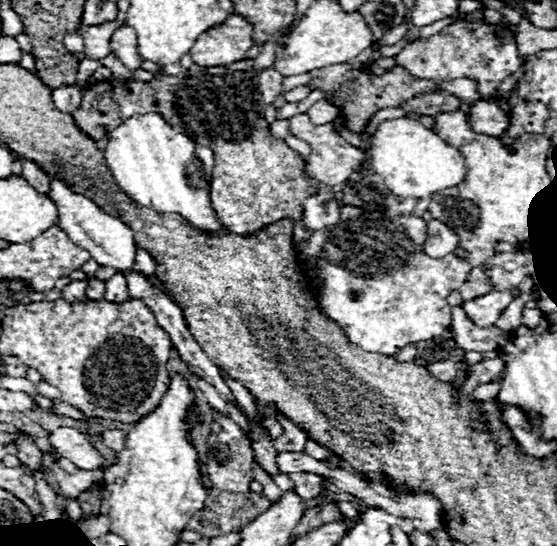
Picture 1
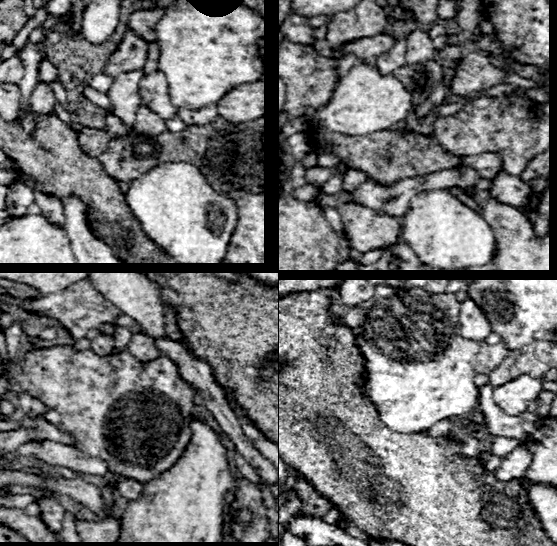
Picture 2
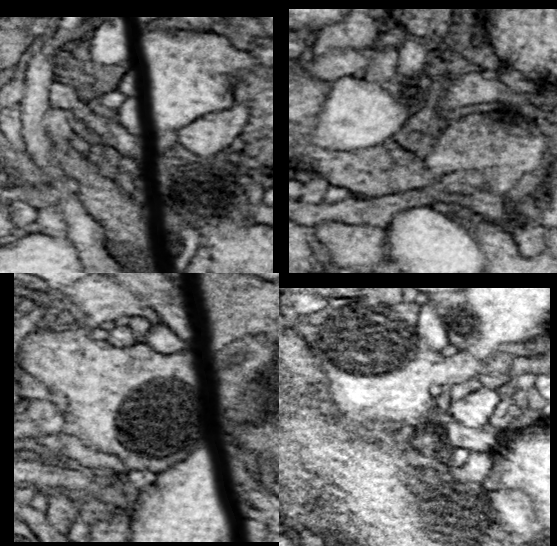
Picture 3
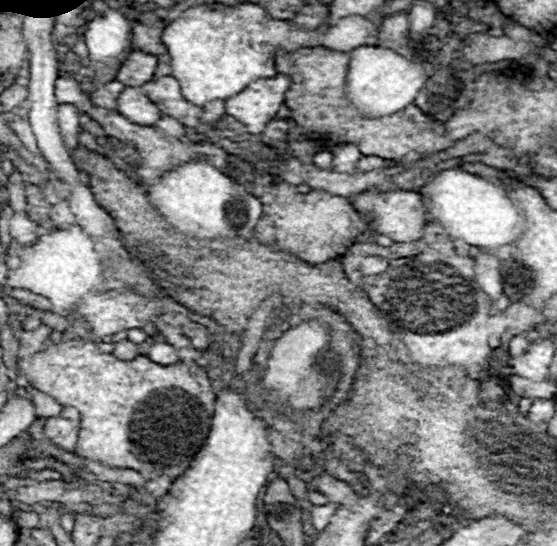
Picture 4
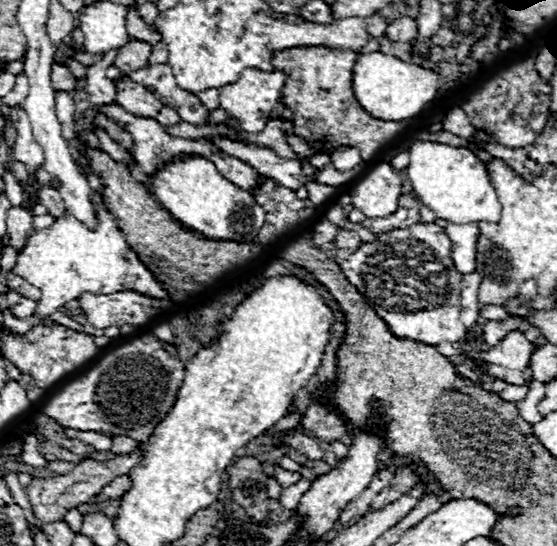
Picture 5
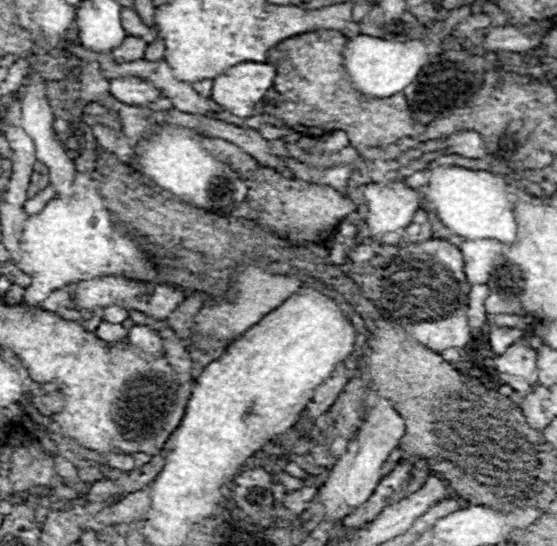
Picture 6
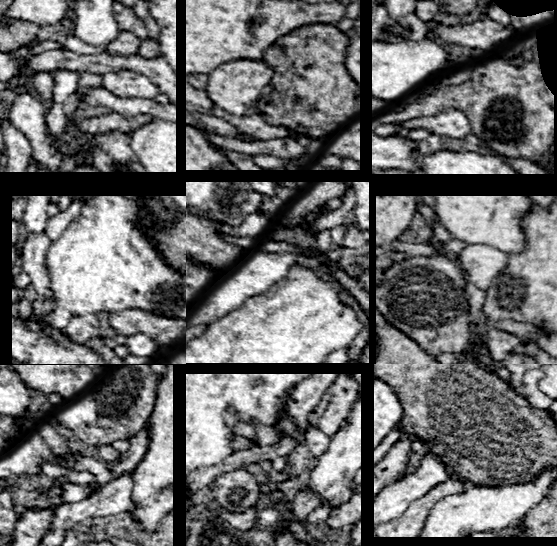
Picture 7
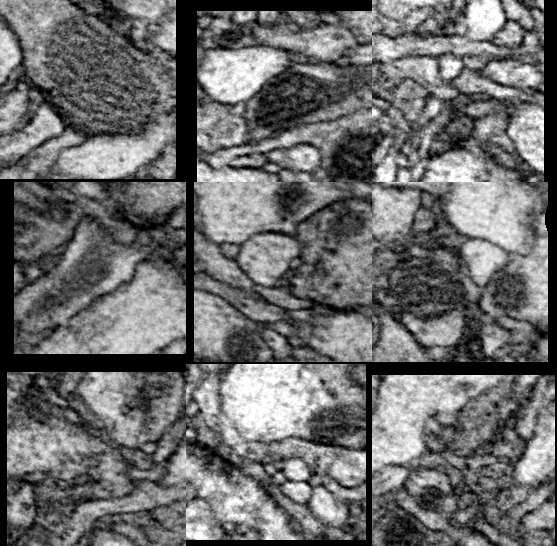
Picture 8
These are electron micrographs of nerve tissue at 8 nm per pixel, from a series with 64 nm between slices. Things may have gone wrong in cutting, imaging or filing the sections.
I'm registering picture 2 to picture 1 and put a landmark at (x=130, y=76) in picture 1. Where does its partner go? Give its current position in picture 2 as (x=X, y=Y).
(x=156, y=125)

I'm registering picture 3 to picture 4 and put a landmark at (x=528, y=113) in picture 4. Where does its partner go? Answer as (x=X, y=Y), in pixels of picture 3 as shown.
(x=510, y=158)

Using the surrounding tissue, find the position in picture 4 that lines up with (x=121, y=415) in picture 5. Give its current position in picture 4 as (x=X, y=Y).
(x=158, y=450)

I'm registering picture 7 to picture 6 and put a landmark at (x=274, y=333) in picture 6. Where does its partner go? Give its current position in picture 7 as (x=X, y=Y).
(x=260, y=317)

